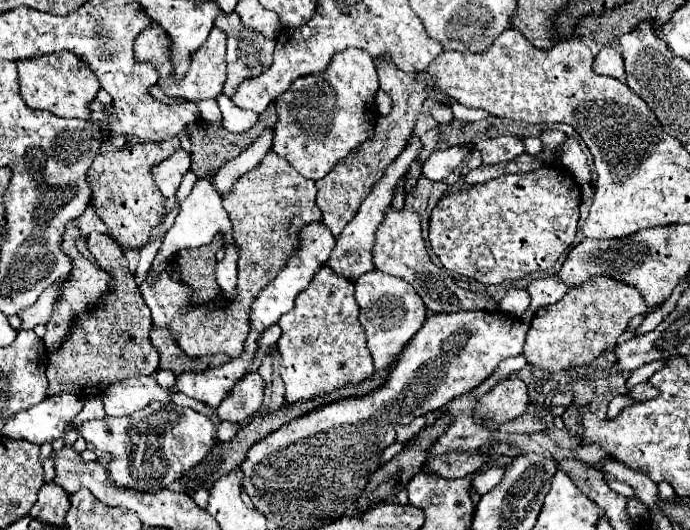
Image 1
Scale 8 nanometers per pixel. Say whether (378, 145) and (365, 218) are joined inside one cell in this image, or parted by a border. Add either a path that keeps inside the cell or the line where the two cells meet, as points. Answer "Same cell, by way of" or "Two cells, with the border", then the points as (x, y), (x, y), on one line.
Two cells, with the border (342, 233), (344, 227), (356, 216), (364, 199), (370, 195), (376, 183), (381, 178), (384, 178), (388, 167), (404, 151), (406, 145)

